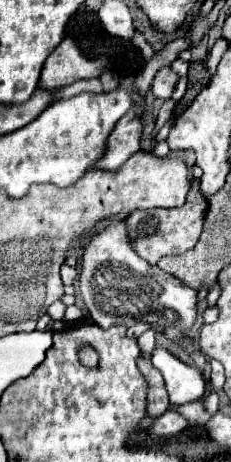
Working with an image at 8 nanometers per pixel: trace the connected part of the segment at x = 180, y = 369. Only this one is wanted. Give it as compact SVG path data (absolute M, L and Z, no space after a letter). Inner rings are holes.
M156 348L152 352L152 364L164 376L172 404L188 404L202 400L206 390L206 380L198 368L180 362L164 348Z

